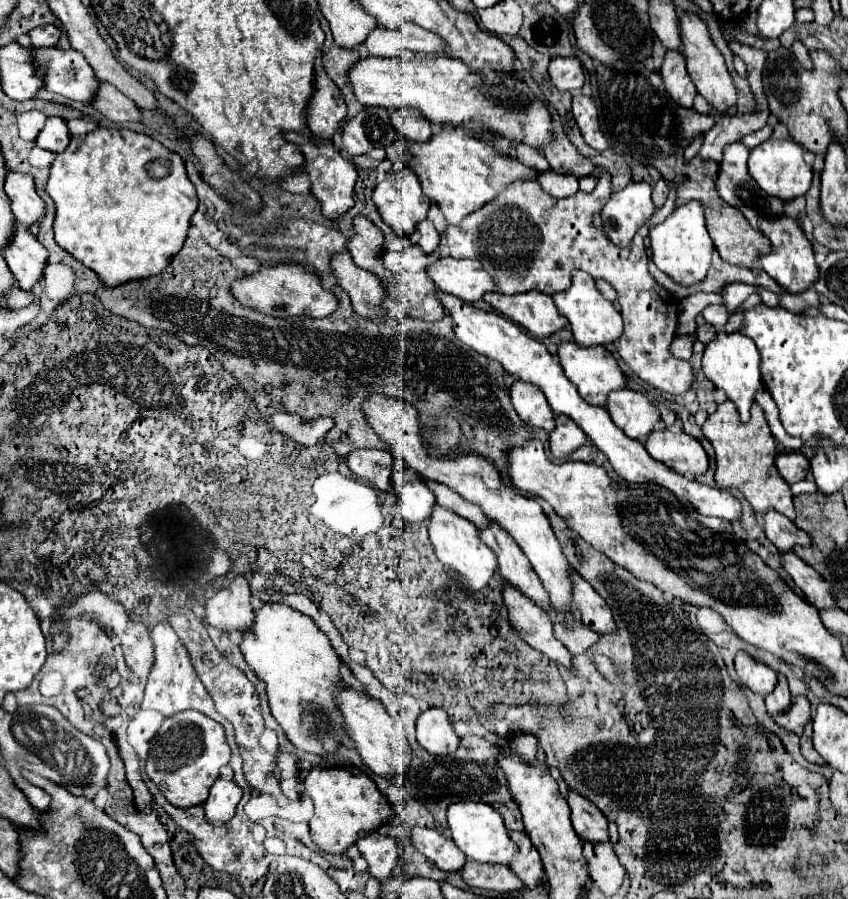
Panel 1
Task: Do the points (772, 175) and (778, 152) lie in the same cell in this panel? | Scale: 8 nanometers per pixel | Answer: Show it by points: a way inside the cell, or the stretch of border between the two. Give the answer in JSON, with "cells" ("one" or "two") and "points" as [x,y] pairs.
{"cells":"one","points":[[776,164]]}

